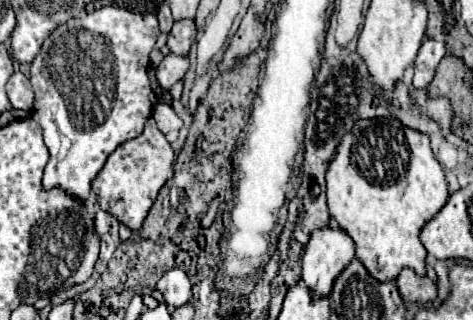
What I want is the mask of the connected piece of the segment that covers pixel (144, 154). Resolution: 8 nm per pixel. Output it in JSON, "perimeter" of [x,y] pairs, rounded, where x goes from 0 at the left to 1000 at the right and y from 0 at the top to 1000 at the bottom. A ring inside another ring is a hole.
{"perimeter":[[[317,369],[304,394],[304,413],[292,431],[254,450],[195,563],[195,594],[207,613],[211,650],[245,675],[254,694],[271,700],[275,719],[292,719],[313,656],[321,650],[338,588],[351,575],[355,556],[364,556],[364,506],[368,469],[347,419],[334,406],[326,369]]]}

